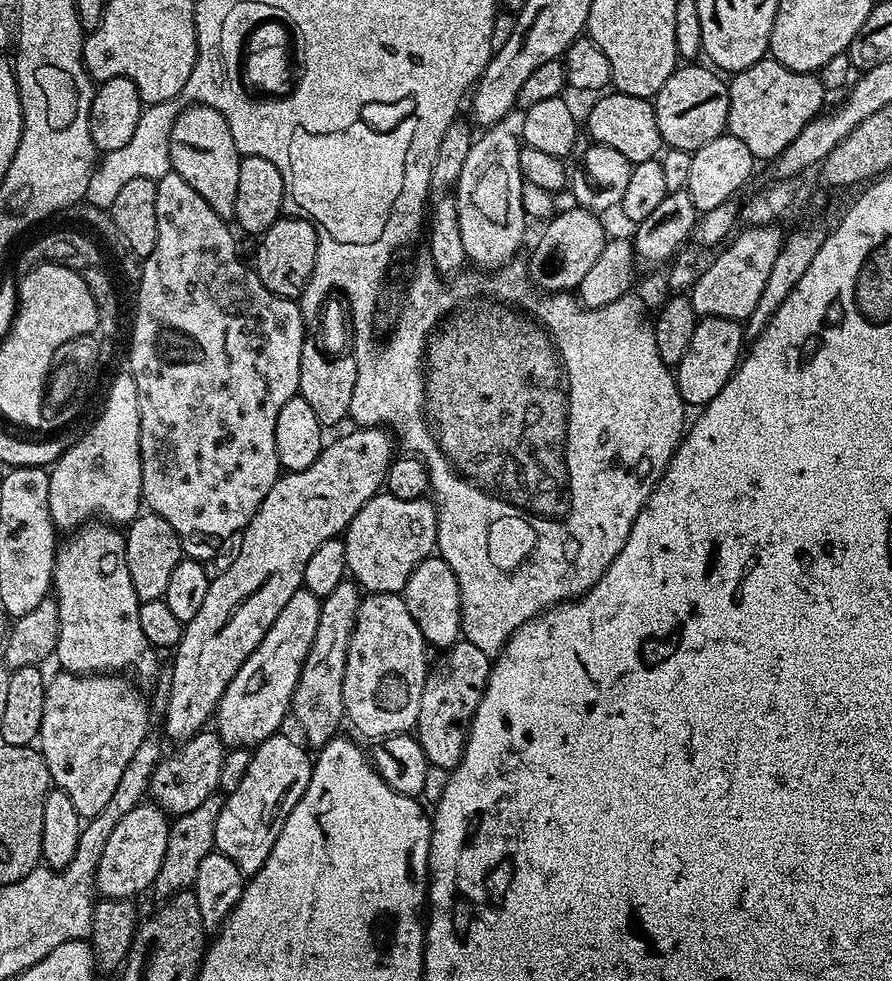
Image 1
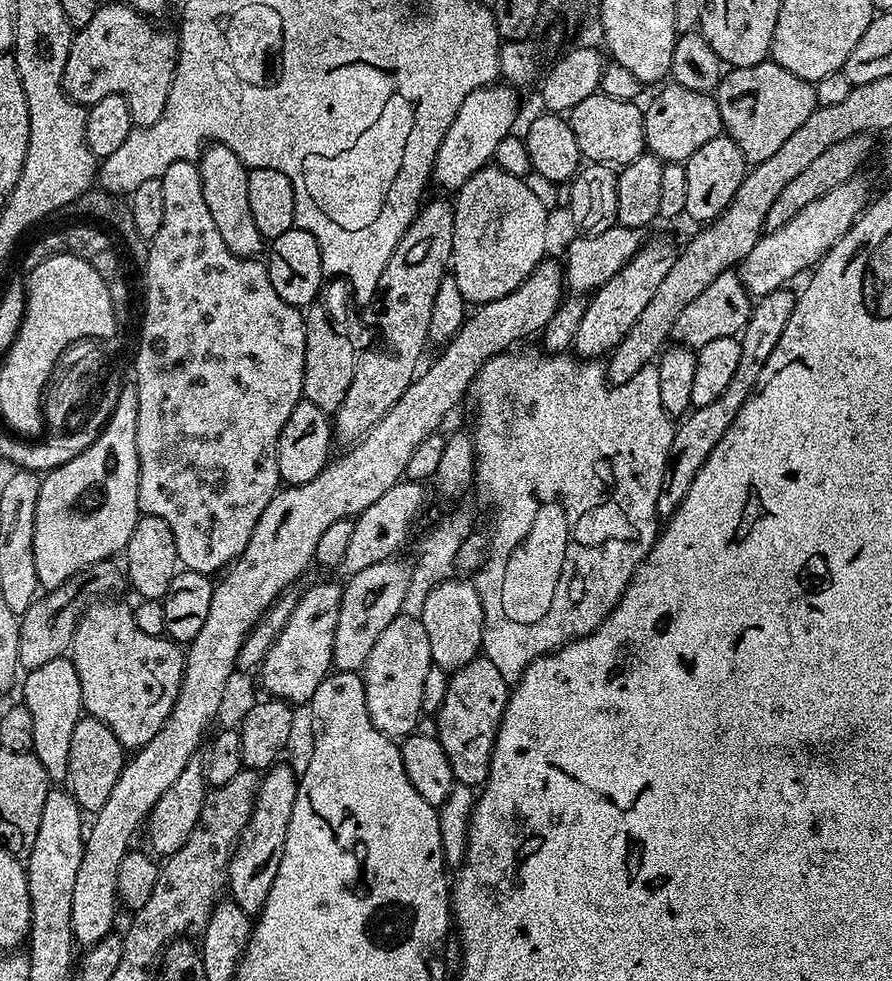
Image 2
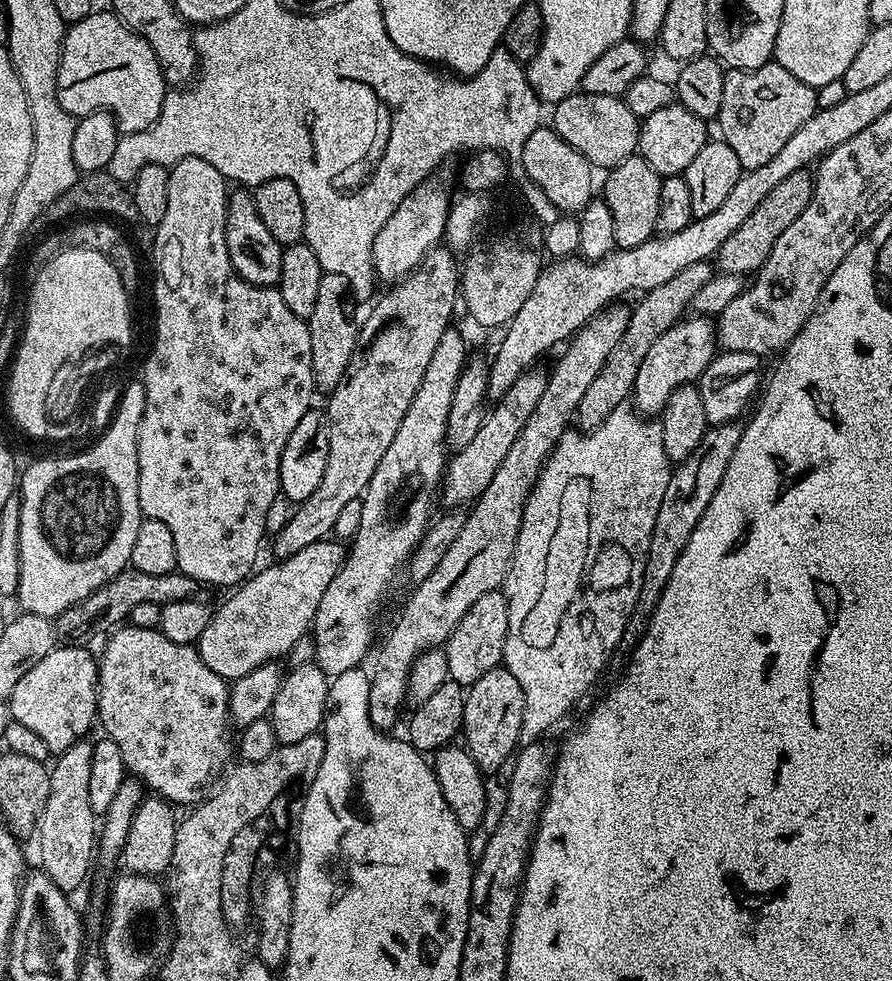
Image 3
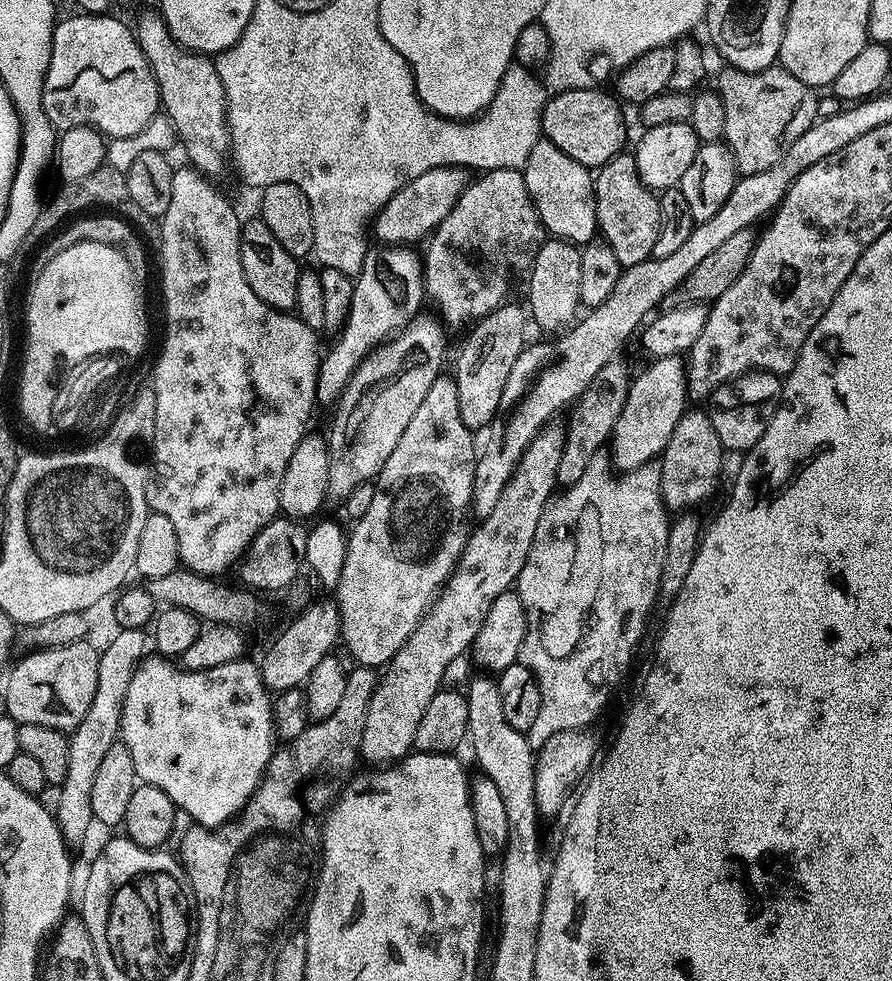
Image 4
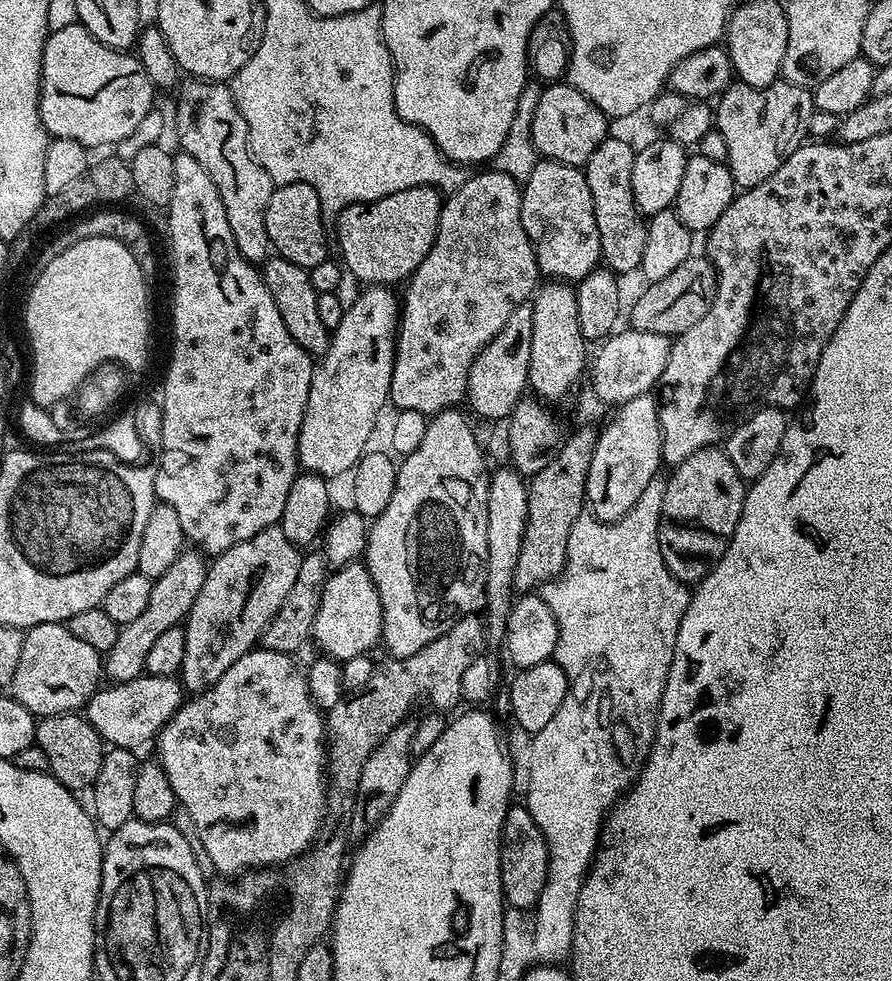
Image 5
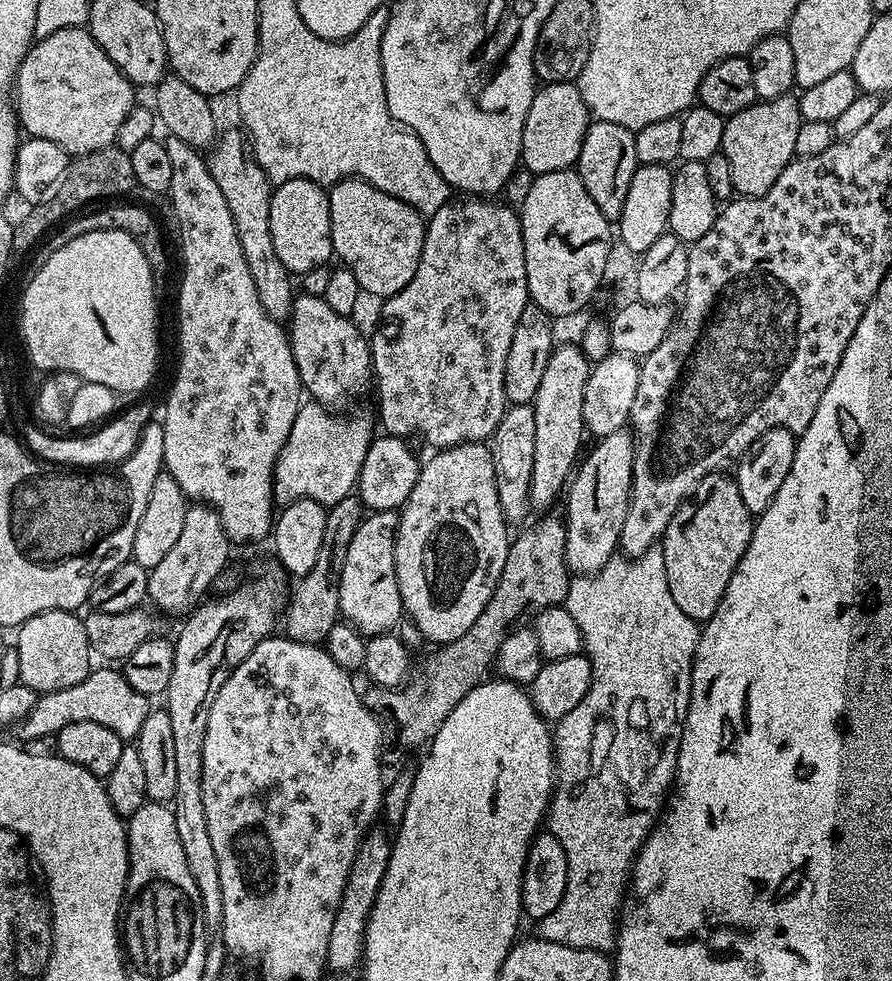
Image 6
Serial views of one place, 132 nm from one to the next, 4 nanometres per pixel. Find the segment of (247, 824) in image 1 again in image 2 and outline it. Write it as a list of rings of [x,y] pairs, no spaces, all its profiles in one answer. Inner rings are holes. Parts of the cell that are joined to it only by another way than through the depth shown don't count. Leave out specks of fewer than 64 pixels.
[[[277,762],[263,773],[252,816],[237,838],[232,857],[228,860],[226,888],[230,898],[238,906],[242,906],[246,915],[253,918],[260,915],[262,906],[270,894],[270,886],[274,886],[278,865],[282,863],[282,850],[286,846],[286,830],[290,826],[290,814],[294,810],[298,772],[297,769],[294,770],[284,763]]]

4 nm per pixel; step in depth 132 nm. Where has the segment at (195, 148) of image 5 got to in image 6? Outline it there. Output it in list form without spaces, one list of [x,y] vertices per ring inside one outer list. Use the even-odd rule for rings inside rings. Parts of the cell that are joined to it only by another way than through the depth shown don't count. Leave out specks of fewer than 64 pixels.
[[[236,128],[230,129],[225,136],[223,133],[212,144],[206,156],[208,169],[210,174],[214,174],[214,182],[218,182],[218,190],[222,190],[222,198],[226,198],[226,206],[230,206],[230,218],[234,218],[234,230],[238,230],[242,258],[246,258],[250,278],[254,278],[258,302],[262,302],[262,310],[266,310],[270,318],[284,322],[292,314],[294,276],[286,270],[286,266],[282,266],[274,251],[274,241],[270,238],[270,198],[274,185],[262,166],[258,166],[247,135]]]

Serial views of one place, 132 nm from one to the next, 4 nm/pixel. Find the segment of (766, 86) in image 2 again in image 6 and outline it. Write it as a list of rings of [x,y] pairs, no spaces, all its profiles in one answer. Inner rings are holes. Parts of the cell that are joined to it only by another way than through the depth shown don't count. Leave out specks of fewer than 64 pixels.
[[[792,94],[773,100],[757,99],[746,110],[738,110],[738,114],[725,119],[720,151],[730,162],[733,186],[741,197],[766,194],[778,182],[778,174],[796,156],[795,143],[801,123],[800,101]]]

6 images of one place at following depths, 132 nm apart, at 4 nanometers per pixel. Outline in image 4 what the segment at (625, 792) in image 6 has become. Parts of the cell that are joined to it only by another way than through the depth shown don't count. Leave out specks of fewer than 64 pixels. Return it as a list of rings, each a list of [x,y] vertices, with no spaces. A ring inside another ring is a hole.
[[[597,454],[592,457],[590,466],[582,474],[577,484],[571,485],[564,497],[553,499],[544,509],[542,518],[538,522],[538,530],[534,530],[534,542],[530,554],[526,558],[526,566],[522,566],[522,574],[518,581],[520,602],[524,607],[524,615],[528,617],[528,626],[524,634],[524,647],[522,649],[523,663],[532,671],[536,678],[536,685],[540,688],[540,705],[538,706],[538,718],[534,718],[534,726],[530,726],[527,732],[528,742],[533,750],[539,750],[550,738],[554,738],[559,732],[587,729],[587,724],[592,724],[599,714],[600,699],[603,698],[603,688],[607,684],[616,684],[620,675],[628,668],[640,639],[644,636],[644,627],[648,624],[648,615],[656,604],[656,595],[662,592],[660,569],[664,562],[664,546],[668,537],[669,513],[664,507],[662,490],[660,489],[660,466],[659,463],[643,464],[635,468],[633,472],[625,472],[611,476],[608,473],[610,460],[607,455]]]

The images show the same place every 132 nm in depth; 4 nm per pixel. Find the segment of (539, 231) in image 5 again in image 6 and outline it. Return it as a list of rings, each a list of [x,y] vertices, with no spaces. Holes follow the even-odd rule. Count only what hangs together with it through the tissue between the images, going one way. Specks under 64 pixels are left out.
[[[563,168],[536,176],[530,194],[526,194],[526,202],[519,205],[518,215],[529,301],[542,306],[554,318],[582,311],[599,290],[600,283],[606,280],[612,260],[614,228],[602,210],[594,206],[594,198],[586,194],[580,173]]]

